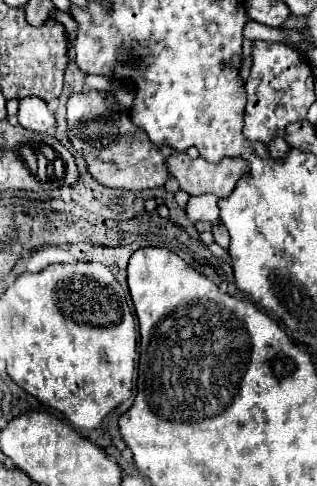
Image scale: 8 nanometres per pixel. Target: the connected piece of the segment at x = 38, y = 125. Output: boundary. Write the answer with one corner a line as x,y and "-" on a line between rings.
24,98
20,100
20,110
18,110
18,122
32,132
40,134
52,134
56,128
54,114
48,110
46,102
40,98

